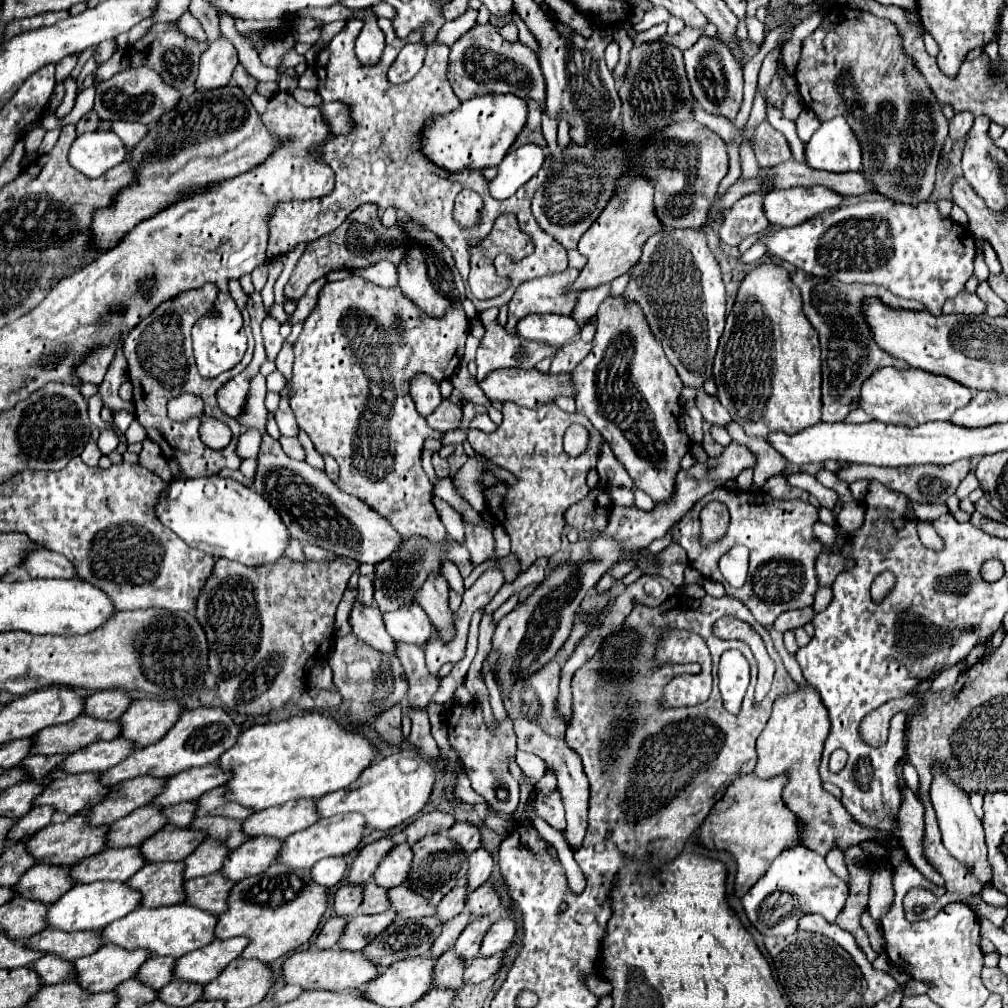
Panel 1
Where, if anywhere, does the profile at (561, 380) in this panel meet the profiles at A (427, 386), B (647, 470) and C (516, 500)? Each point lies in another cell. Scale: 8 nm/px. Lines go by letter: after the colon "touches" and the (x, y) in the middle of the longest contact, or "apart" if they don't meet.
A: apart
B: touches (575, 384)
C: touches (526, 406)

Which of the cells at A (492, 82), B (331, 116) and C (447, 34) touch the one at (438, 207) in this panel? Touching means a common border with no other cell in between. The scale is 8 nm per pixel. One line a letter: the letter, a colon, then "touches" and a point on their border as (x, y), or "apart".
A: touches (448, 78)
B: touches (350, 115)
C: touches (442, 43)

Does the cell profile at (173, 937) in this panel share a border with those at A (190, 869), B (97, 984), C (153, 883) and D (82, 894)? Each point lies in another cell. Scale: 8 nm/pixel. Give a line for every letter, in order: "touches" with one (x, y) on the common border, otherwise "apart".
A: apart
B: touches (127, 949)
C: touches (160, 906)
D: touches (119, 918)

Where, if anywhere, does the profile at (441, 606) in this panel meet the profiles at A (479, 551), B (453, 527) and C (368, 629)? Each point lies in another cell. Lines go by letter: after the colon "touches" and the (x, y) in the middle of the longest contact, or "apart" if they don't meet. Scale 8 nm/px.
A: apart
B: apart
C: apart

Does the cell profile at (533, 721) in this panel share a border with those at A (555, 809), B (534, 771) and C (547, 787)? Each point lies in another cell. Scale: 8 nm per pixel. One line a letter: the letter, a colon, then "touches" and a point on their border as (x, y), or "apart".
A: touches (563, 808)
B: touches (536, 755)
C: touches (554, 777)

